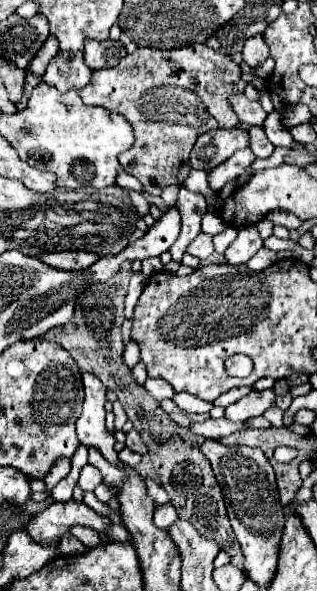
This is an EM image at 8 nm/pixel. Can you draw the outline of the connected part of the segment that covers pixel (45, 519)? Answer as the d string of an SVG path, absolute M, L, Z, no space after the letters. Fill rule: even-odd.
M68 500L64 504L50 504L44 512L40 512L34 518L34 526L28 526L26 530L36 542L58 542L76 524L90 526L96 532L104 532L112 524L112 520L108 516L94 512L84 502Z

